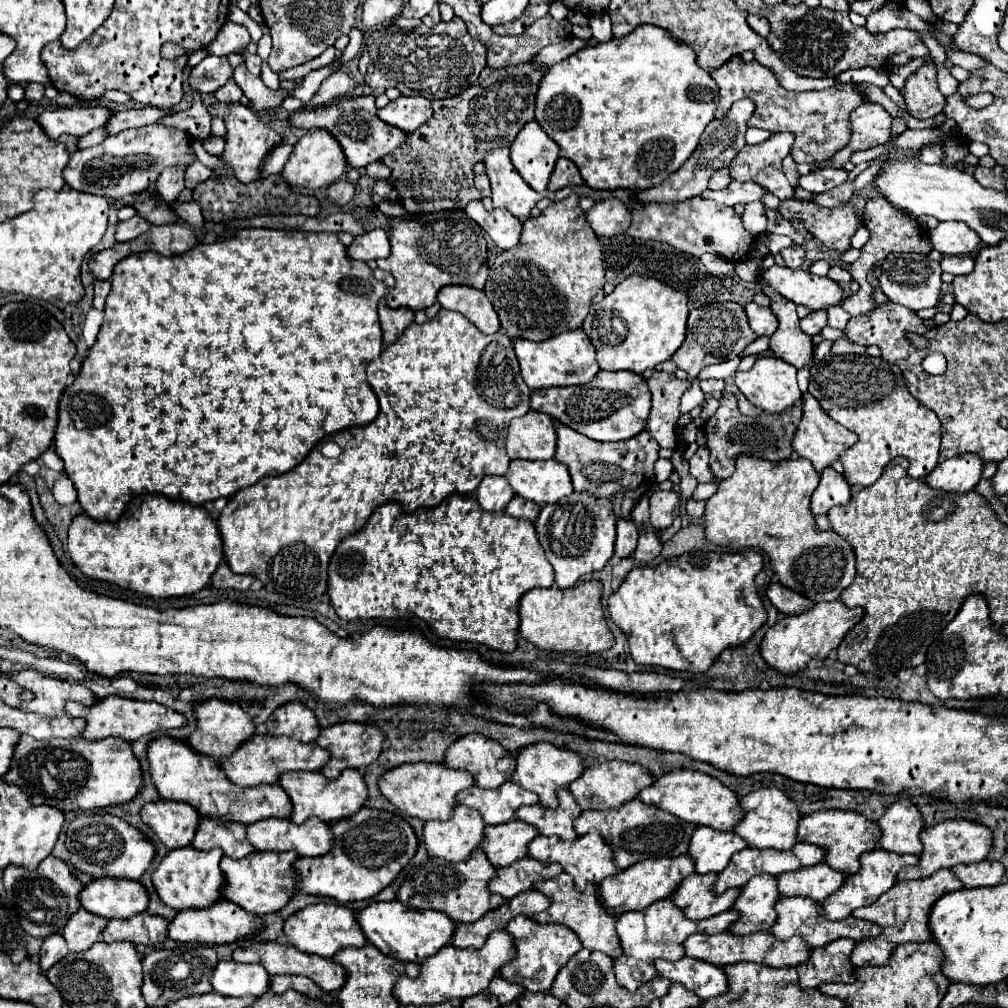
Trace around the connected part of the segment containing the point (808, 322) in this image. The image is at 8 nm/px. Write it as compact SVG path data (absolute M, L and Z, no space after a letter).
M816 310L816 312L810 312L806 318L800 320L800 328L806 332L806 334L818 334L822 328L826 326L826 312L824 310Z

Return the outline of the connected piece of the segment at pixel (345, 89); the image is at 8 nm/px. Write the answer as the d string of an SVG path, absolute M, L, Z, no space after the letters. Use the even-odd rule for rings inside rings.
M338 70L334 72L322 86L320 86L320 92L312 98L312 102L308 106L316 108L316 106L322 106L322 104L328 104L328 102L334 102L342 96L346 96L348 92L352 92L356 88L356 80L350 78L346 72Z

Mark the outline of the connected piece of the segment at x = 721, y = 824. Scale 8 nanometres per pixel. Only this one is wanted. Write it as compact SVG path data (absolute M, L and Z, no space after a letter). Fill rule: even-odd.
M672 770L658 780L654 780L652 786L644 788L640 792L640 800L644 804L656 806L660 810L668 810L670 814L676 814L678 818L692 822L692 824L704 824L714 830L724 830L730 832L742 818L740 804L736 800L736 794L726 788L720 780L698 772L698 770Z

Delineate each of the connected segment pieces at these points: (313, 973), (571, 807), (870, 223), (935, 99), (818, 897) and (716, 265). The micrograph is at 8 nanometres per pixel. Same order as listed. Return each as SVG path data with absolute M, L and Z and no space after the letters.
M258 942L254 946L236 948L232 952L232 958L236 962L260 962L272 976L276 976L276 974L288 974L288 976L302 974L302 976L308 976L310 980L314 980L324 990L340 990L342 984L346 982L346 970L342 966L334 964L332 960L316 958L314 954L304 954L304 952L296 950L294 946L282 946L278 942Z
M566 788L558 790L556 794L558 794L556 808L544 808L540 804L524 806L524 808L516 810L516 818L534 826L538 830L538 834L558 836L562 840L574 840L576 832L574 832L572 822L576 816L580 816L582 810Z
M872 198L866 206L864 206L864 226L870 230L870 240L868 244L862 248L862 256L850 266L852 278L860 284L866 282L866 274L880 264L888 252L920 252L920 254L928 254L932 250L932 246L928 244L928 234L910 218L906 218L904 214L900 214L898 210L894 210L884 198Z
M928 58L916 72L912 72L902 88L902 96L908 112L914 118L932 118L942 112L944 96L938 90L936 82L936 64Z
M820 862L810 868L780 874L780 878L776 878L776 884L780 896L806 896L814 902L822 902L842 886L844 878L846 874L840 874L838 870L832 870L830 866Z
M710 253L703 254L700 261L704 264L706 270L715 276L728 275L734 269L733 262Z

